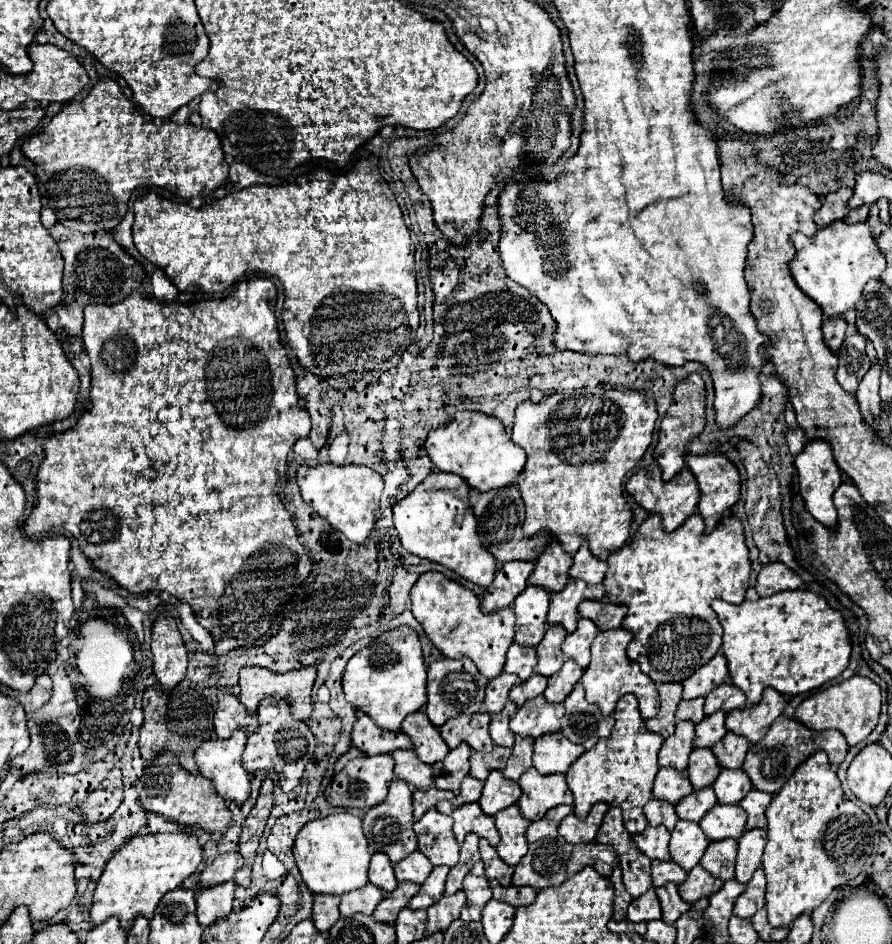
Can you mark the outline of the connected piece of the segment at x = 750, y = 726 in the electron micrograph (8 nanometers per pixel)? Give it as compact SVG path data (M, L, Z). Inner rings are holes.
M768 687L760 703L748 705L744 709L728 711L726 727L732 733L744 735L750 743L756 743L768 733L768 727L772 725L772 721L784 713L784 707L786 707L784 695Z

